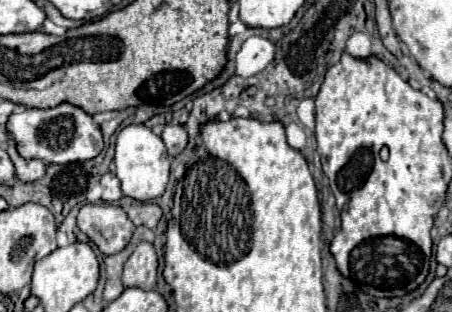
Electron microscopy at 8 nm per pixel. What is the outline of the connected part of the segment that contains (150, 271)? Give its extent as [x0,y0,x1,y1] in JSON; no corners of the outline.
[122,242,158,290]

